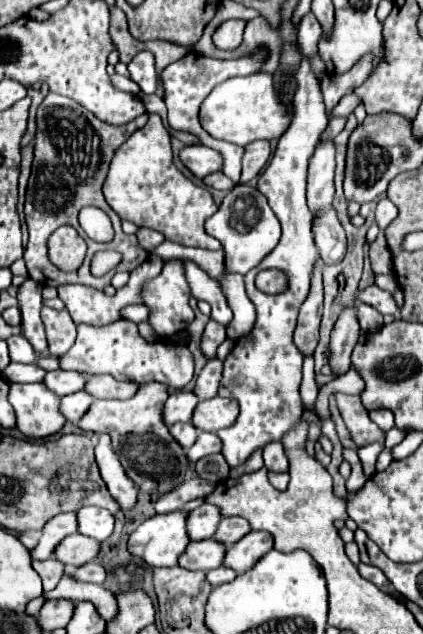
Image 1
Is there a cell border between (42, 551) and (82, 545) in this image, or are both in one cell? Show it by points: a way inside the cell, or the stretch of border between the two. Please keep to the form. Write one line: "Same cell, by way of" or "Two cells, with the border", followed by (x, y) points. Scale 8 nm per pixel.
Two cells, with the border (53, 557), (53, 553), (55, 552), (56, 546), (66, 536), (72, 535), (73, 533), (77, 533)

